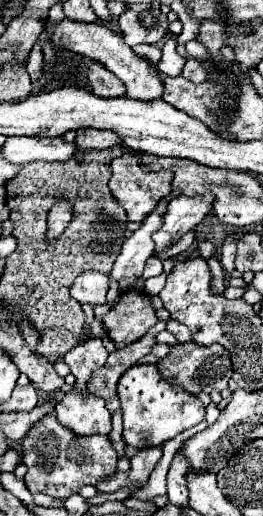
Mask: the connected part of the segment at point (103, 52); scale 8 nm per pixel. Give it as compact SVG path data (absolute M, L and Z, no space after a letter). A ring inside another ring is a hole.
M64 18L58 26L50 28L50 38L52 38L52 44L56 44L56 46L62 46L66 50L72 50L72 52L78 52L78 54L84 54L84 56L90 56L90 58L102 62L110 72L114 72L124 82L128 98L162 100L164 82L160 78L160 70L156 68L156 64L134 54L132 48L128 44L124 44L122 34L116 34L112 28L96 24L96 22L82 24L82 22L72 22L72 20Z

